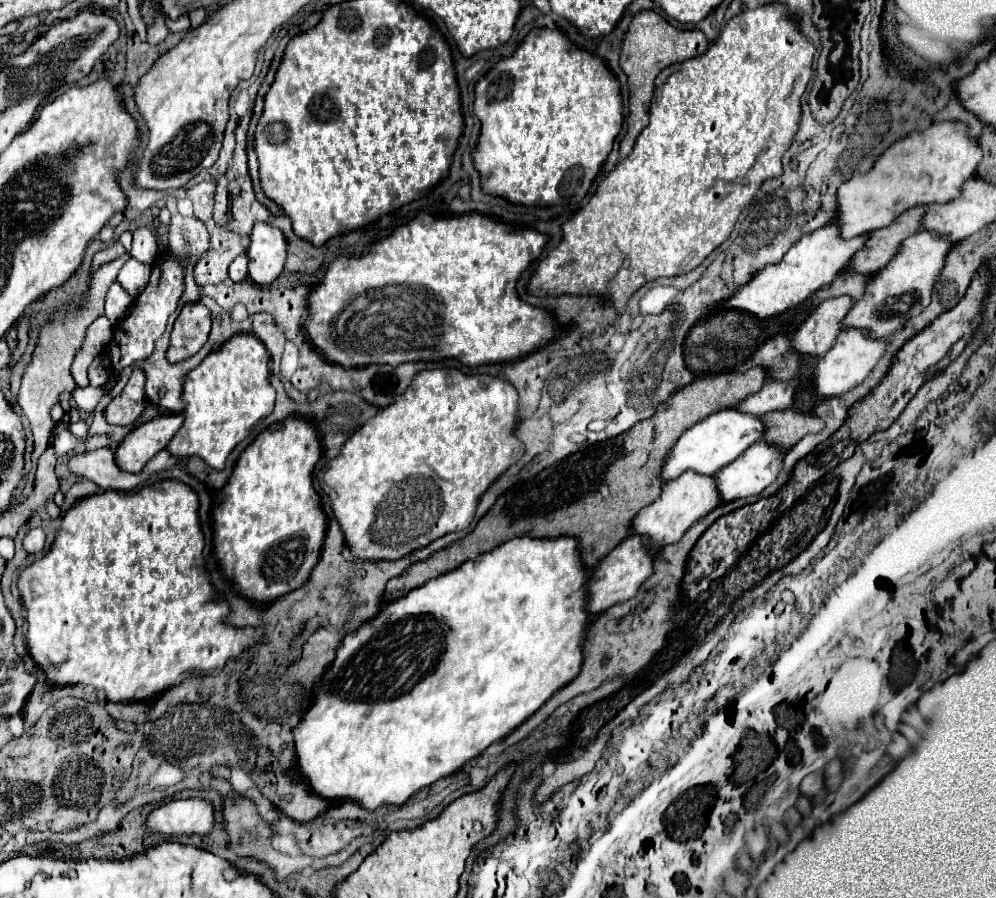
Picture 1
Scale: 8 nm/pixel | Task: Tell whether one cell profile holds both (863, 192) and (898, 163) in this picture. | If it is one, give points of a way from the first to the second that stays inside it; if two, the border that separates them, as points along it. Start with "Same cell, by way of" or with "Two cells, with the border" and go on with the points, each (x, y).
Same cell, by way of (888, 184)

